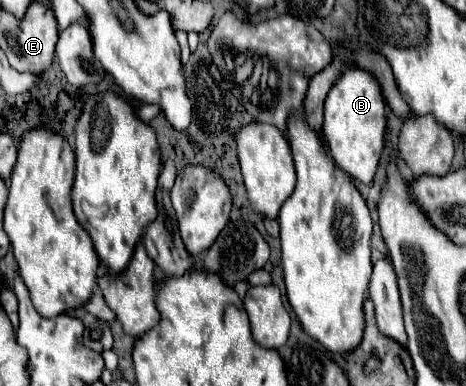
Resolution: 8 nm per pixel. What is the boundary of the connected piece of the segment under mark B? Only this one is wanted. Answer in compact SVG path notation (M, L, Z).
M348 69L340 75L340 79L332 85L326 103L324 103L324 125L322 133L330 147L330 155L334 163L346 171L352 179L370 185L376 167L384 149L384 135L386 135L386 111L388 105L384 101L384 93L376 77L364 69Z

